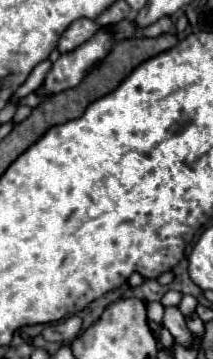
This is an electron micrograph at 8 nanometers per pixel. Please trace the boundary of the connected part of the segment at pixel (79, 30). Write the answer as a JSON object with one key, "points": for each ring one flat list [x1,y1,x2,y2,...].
{"points":[[78,19,78,21,74,21,66,29,66,33,62,33,62,37,58,41,58,51,60,53,74,51,82,43,86,43,90,37,94,37,96,31,98,31,98,25,92,19]]}

